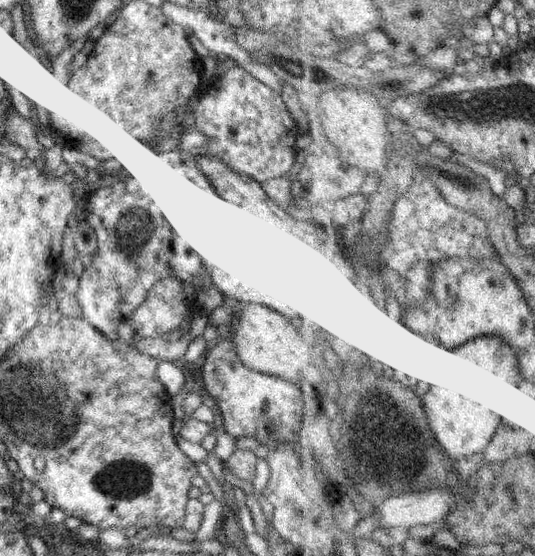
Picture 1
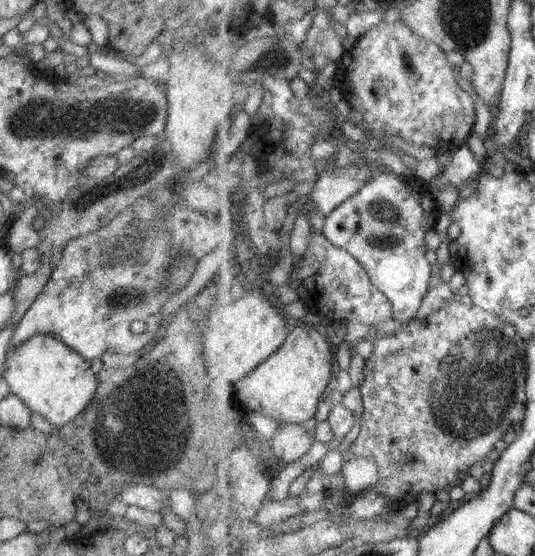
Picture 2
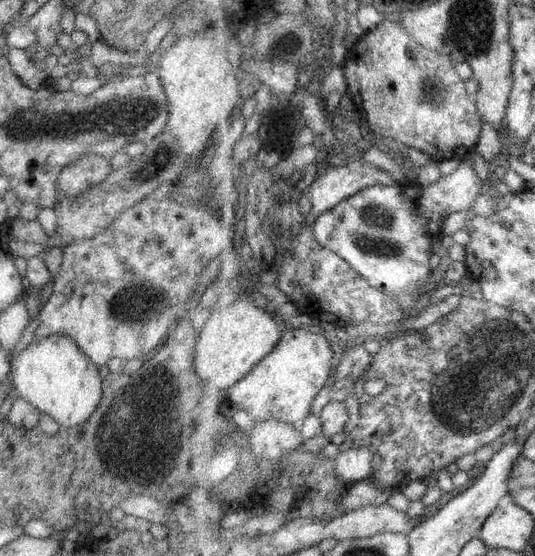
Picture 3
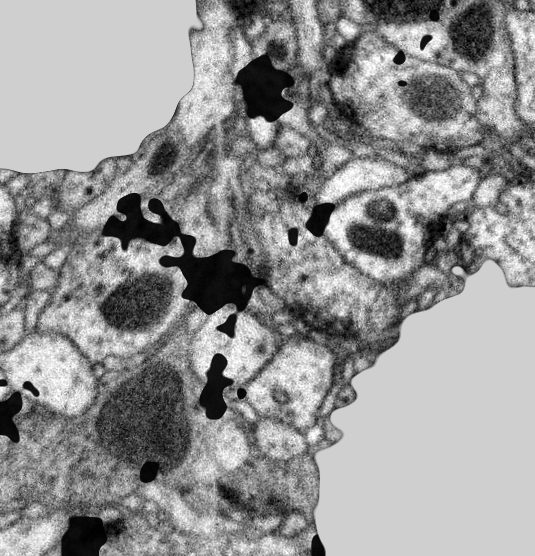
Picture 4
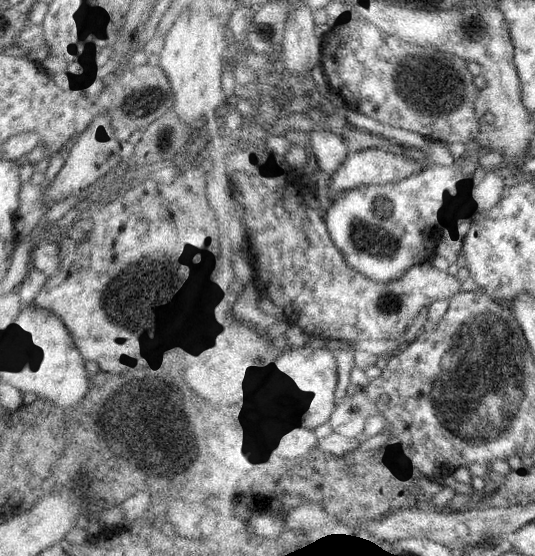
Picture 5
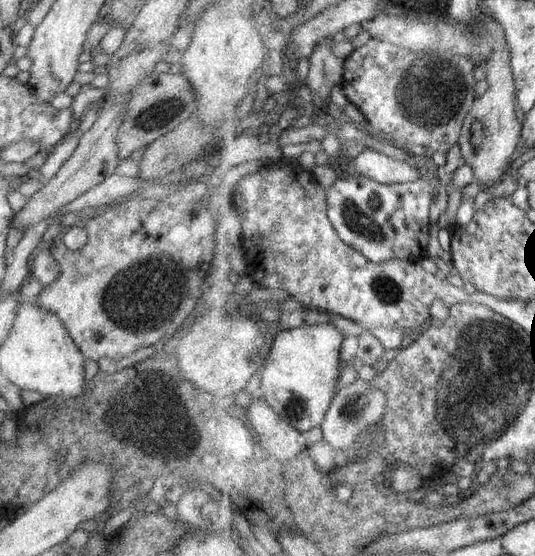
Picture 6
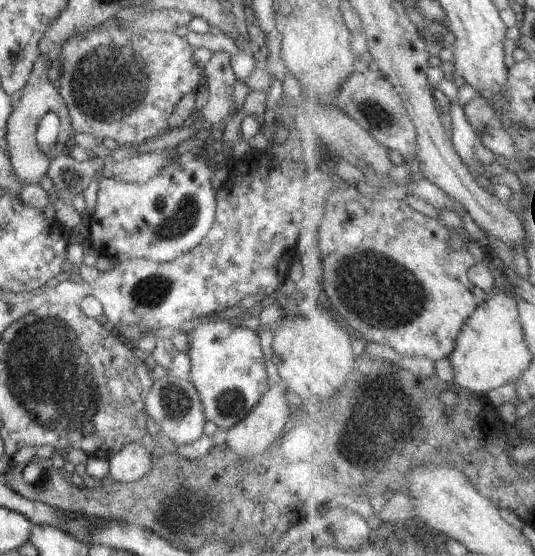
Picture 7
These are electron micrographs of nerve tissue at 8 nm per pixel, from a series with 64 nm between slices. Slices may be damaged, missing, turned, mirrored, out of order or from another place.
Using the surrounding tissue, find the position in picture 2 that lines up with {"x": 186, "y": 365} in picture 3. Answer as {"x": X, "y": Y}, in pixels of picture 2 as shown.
{"x": 190, "y": 360}

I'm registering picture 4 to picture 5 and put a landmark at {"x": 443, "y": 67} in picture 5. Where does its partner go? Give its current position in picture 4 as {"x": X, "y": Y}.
{"x": 444, "y": 78}

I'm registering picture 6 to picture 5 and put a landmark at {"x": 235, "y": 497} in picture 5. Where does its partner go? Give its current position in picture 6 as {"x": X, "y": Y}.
{"x": 233, "y": 491}

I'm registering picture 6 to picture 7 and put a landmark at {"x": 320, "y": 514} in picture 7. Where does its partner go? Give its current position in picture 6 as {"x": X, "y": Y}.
{"x": 218, "y": 501}

